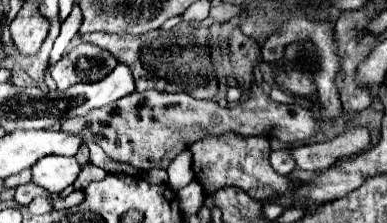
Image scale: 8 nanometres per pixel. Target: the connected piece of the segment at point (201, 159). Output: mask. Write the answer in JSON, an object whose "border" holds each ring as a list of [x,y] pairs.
{"border":[[[238,133],[208,135],[202,141],[192,143],[190,151],[194,157],[196,181],[206,189],[206,195],[212,195],[212,191],[228,185],[240,187],[256,201],[264,201],[268,197],[276,197],[280,193],[290,191],[290,177],[282,177],[274,173],[274,169],[270,169],[268,137],[244,137]]]}

